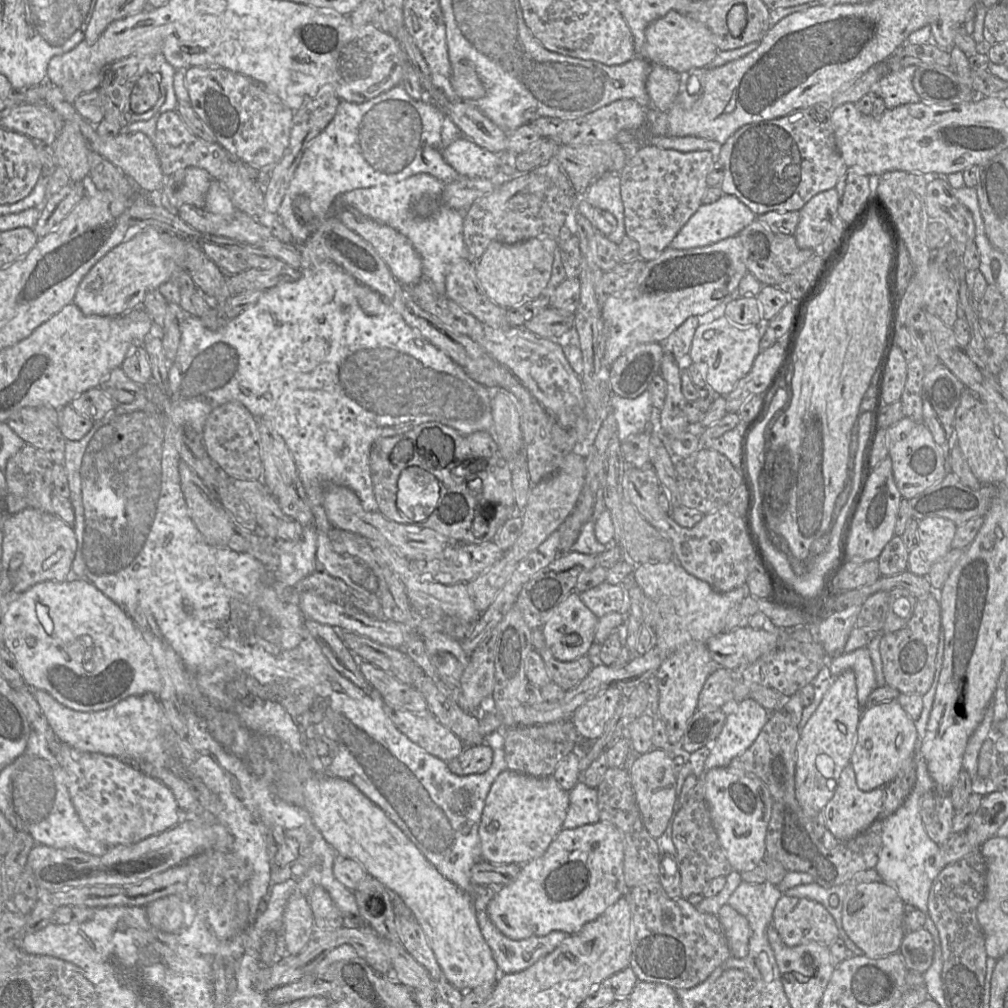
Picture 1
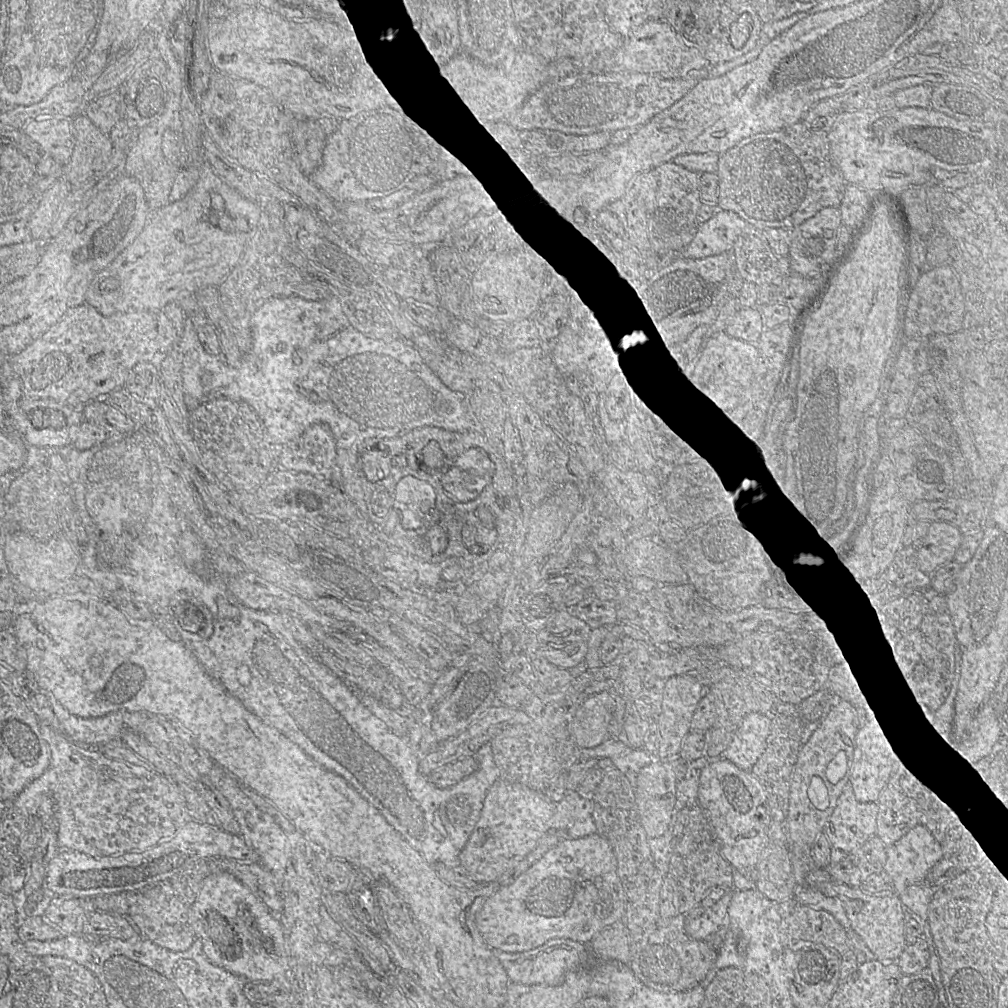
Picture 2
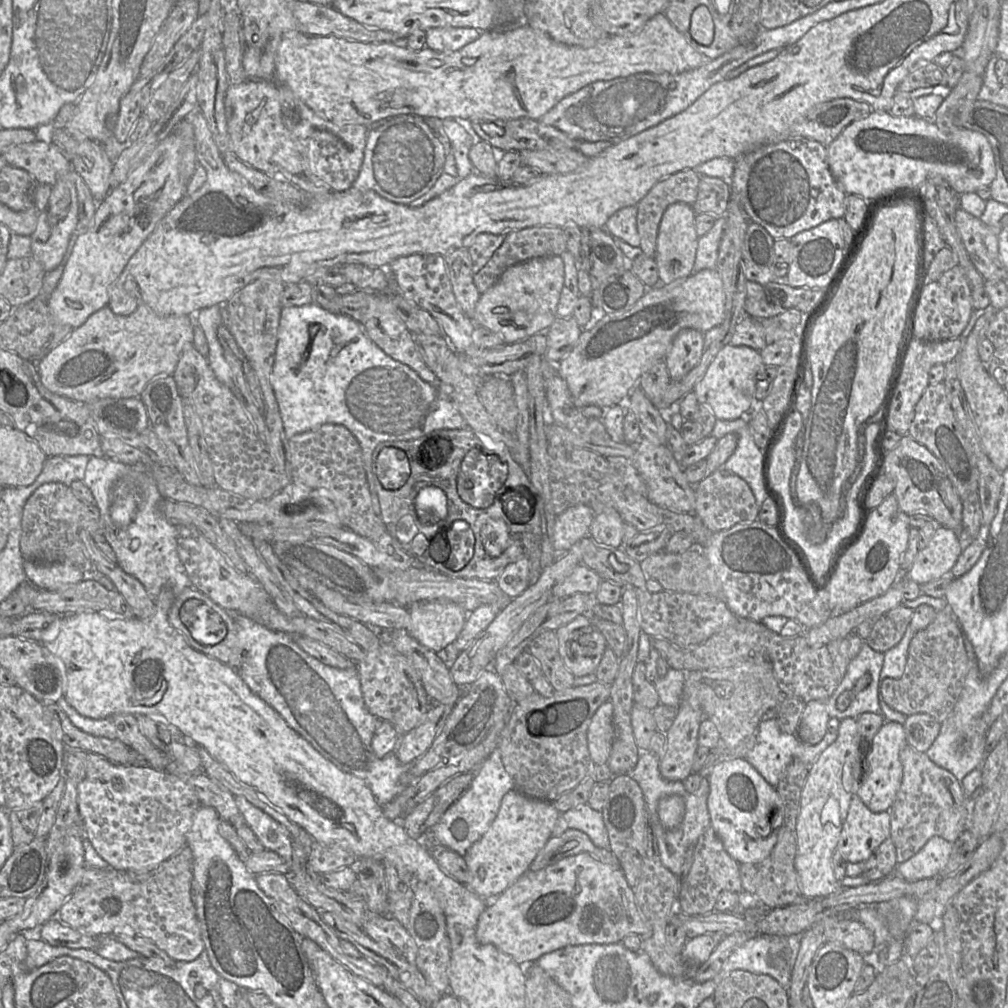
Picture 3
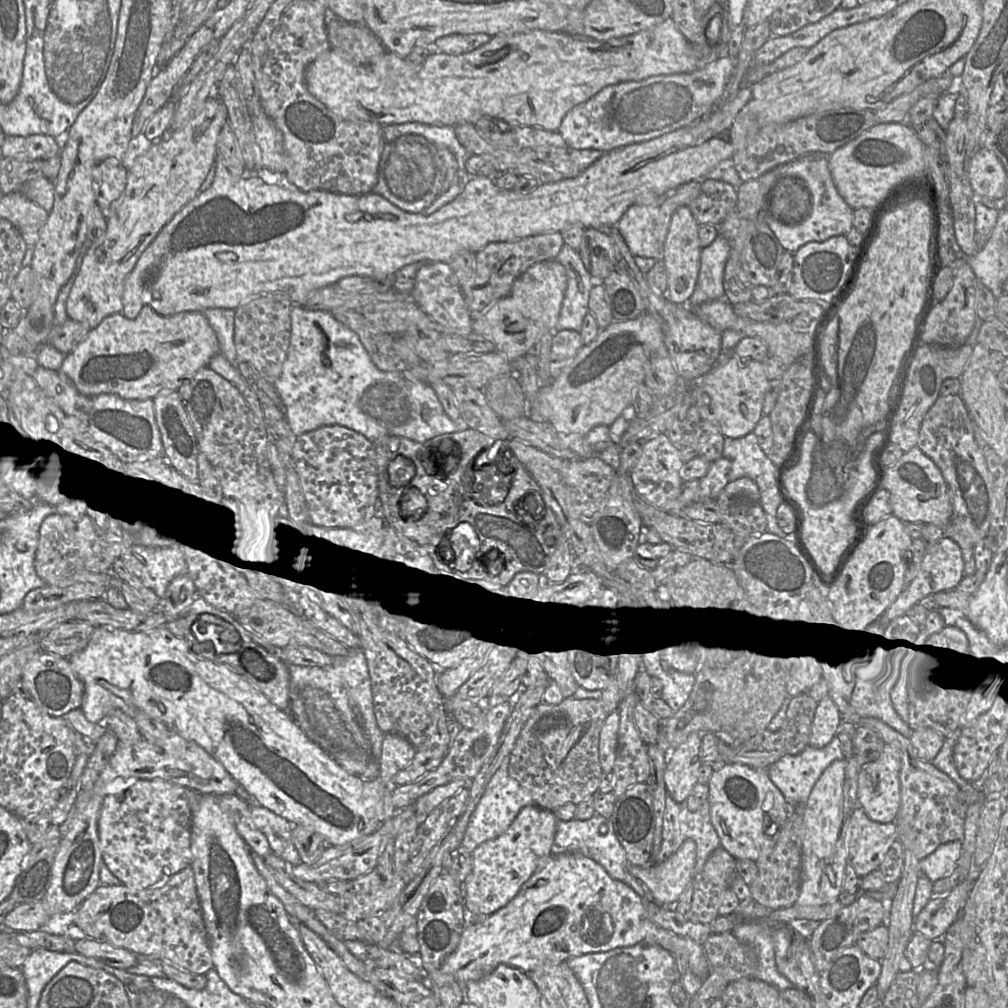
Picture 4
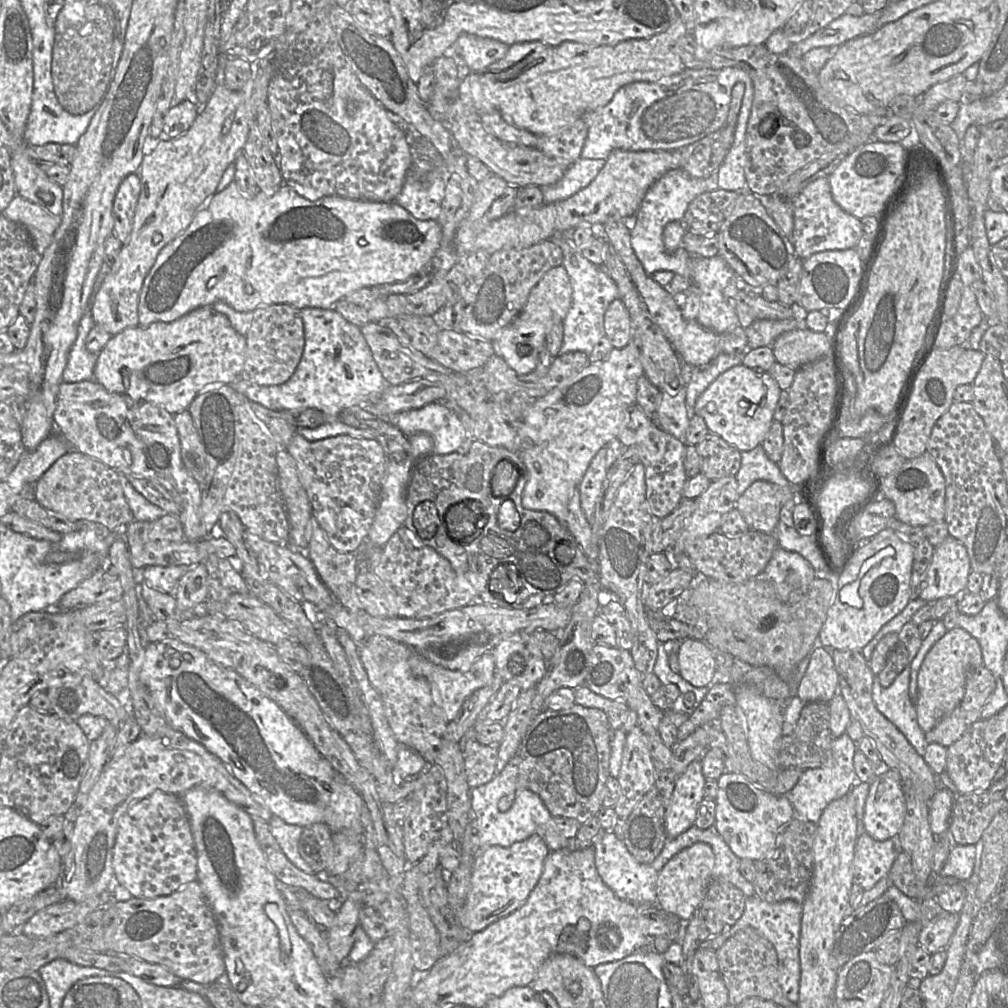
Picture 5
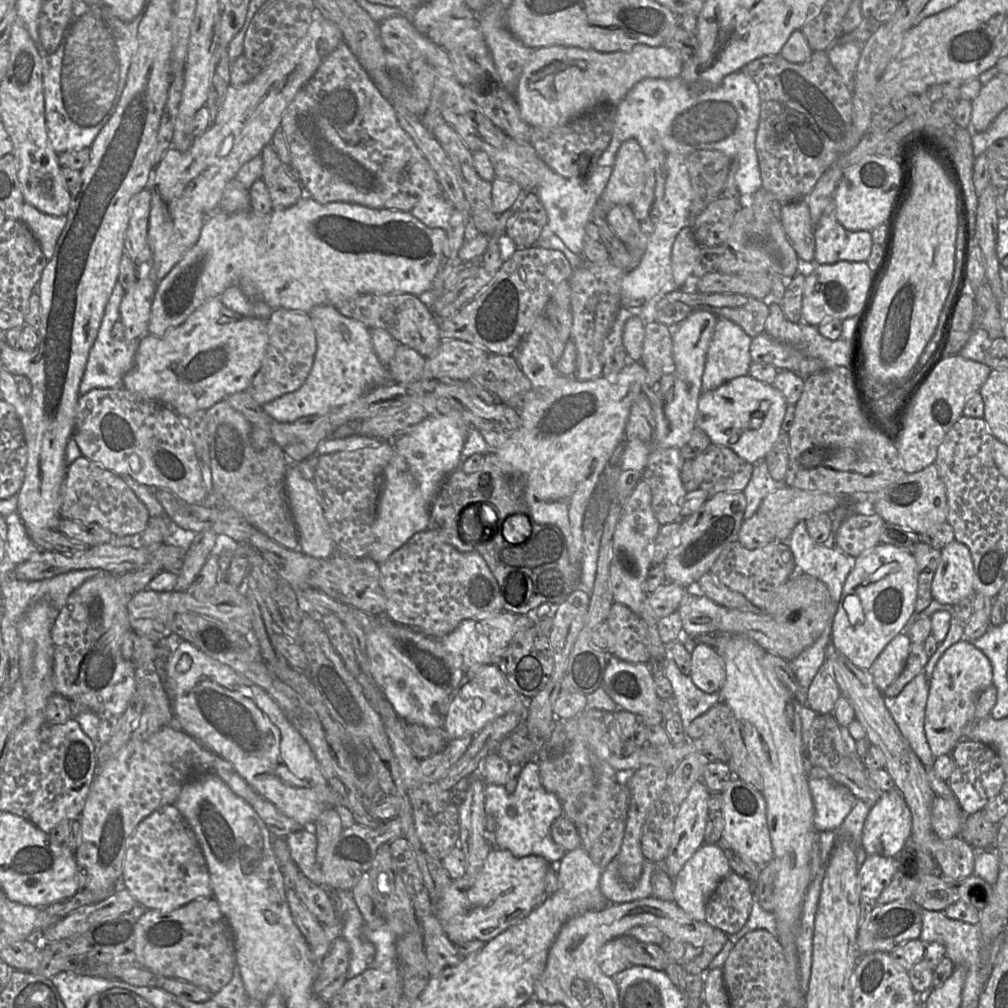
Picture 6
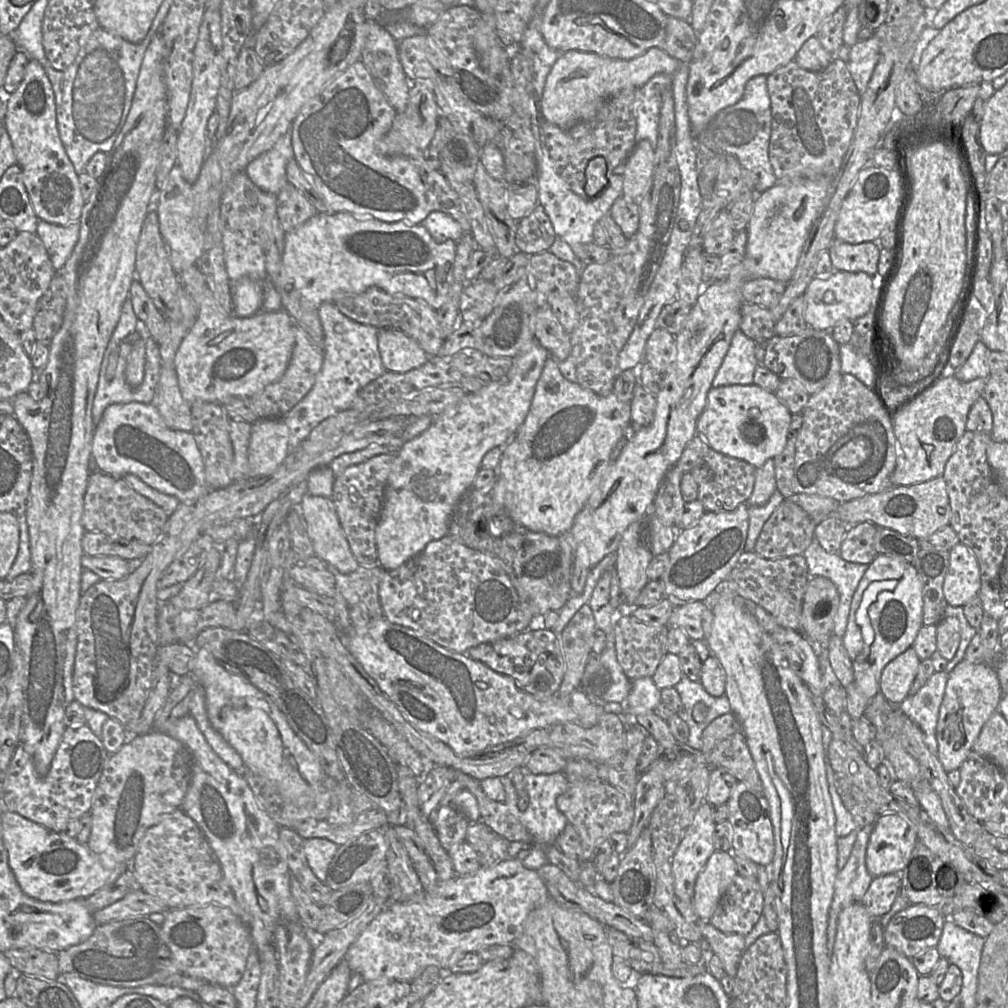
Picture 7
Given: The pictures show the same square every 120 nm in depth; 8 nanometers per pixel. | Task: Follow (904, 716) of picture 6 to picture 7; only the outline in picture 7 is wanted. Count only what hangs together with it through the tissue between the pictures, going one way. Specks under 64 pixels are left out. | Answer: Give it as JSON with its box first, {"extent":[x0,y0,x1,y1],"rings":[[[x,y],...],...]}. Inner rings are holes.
{"extent":[894,671,949,754],"rings":[[[946,671],[935,672],[915,694],[894,705],[920,727],[926,745],[935,754],[938,751],[936,727],[948,678],[949,673]]]}

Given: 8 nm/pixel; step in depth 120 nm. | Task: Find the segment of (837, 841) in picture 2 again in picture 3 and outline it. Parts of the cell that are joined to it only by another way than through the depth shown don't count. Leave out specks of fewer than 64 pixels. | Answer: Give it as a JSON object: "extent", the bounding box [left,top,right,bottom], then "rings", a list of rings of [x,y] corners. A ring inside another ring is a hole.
{"extent":[837,794,890,862],"rings":[[[854,794],[843,824],[837,849],[846,862],[865,862],[890,838],[889,812],[872,812]]]}

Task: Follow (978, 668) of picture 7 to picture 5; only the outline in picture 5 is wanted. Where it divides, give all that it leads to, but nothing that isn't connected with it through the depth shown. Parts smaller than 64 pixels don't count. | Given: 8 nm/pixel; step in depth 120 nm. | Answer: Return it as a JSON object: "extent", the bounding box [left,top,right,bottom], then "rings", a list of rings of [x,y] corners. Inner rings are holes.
{"extent":[917,626,984,733],"rings":[[[959,626],[948,630],[926,654],[917,677],[917,720],[924,733],[949,715],[965,694],[966,674],[969,669],[984,665],[979,642]]]}

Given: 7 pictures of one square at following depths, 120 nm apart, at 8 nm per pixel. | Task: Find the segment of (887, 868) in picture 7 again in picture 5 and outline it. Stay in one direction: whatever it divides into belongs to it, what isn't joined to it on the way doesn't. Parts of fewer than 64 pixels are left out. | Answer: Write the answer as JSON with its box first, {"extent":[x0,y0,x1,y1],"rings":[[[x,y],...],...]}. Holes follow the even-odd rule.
{"extent":[863,768,906,841],"rings":[[[882,768],[869,784],[863,830],[877,841],[897,837],[906,814],[903,783],[897,770]]]}

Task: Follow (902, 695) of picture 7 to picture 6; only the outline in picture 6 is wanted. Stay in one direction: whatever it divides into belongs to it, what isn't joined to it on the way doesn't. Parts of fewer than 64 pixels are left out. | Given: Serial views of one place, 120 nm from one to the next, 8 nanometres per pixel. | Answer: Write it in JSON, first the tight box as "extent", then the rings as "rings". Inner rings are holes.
{"extent":[868,632,911,692],"rings":[[[906,632],[898,634],[888,643],[868,670],[881,692],[884,692],[903,672],[910,646],[911,640],[908,634]]]}

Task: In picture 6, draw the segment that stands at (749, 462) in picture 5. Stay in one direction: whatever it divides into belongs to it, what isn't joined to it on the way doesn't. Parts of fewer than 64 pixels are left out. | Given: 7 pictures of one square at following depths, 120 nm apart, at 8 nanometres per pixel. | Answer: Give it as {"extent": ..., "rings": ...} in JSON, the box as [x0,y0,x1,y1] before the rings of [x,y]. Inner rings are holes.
{"extent":[743,460,786,520],"rings":[[[760,460],[753,465],[750,481],[743,491],[746,499],[744,520],[756,514],[762,500],[781,487],[786,487],[784,482],[774,480],[768,470],[765,460]]]}

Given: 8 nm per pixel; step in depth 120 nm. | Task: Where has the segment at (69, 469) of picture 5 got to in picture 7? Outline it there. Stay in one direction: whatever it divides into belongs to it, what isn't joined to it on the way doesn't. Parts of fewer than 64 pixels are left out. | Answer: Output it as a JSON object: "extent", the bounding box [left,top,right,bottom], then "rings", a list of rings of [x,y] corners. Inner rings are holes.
{"extent":[81,470,169,545],"rings":[[[94,470],[84,495],[81,523],[86,531],[103,532],[153,545],[162,535],[169,515],[150,499],[136,492],[123,478]]]}

